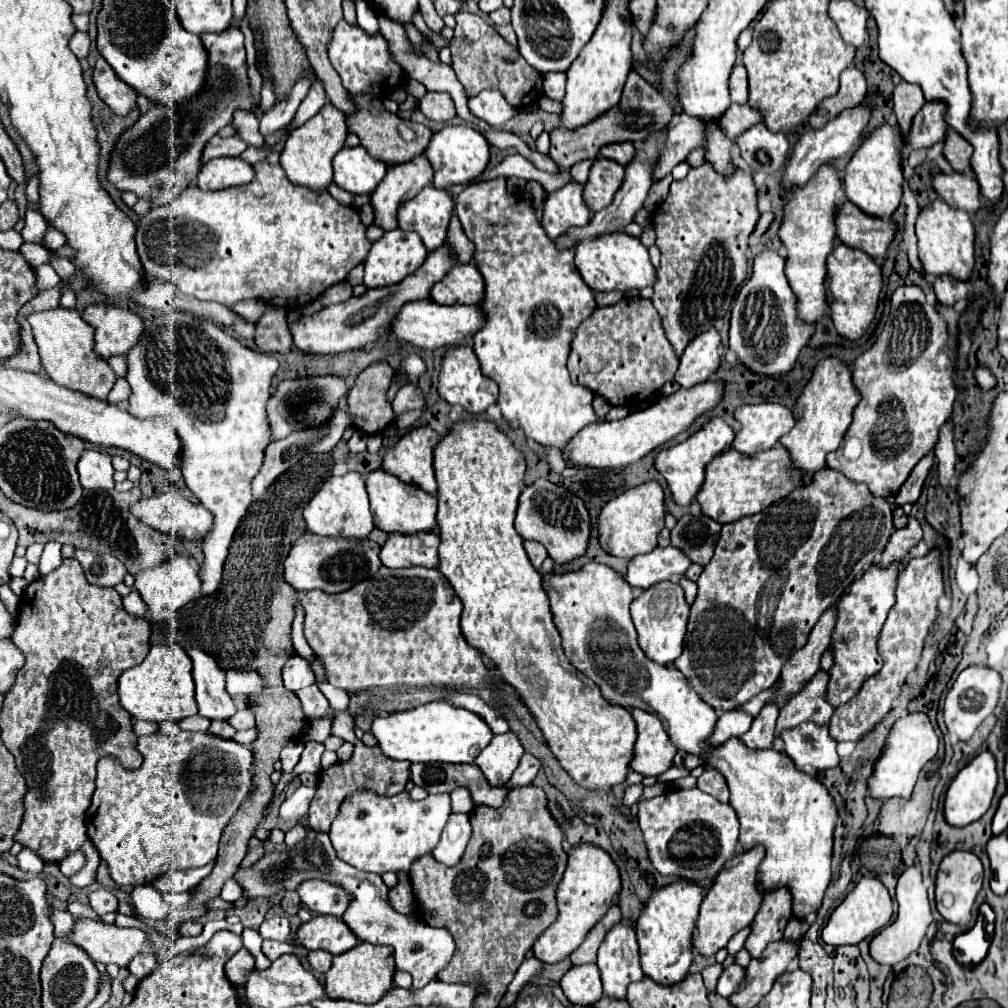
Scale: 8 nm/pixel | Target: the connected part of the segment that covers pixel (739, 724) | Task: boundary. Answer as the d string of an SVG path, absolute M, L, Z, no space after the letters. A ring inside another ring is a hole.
M728 711L722 713L722 717L716 723L714 733L708 739L708 745L720 745L724 741L728 741L730 737L742 737L752 725L752 715L744 713L744 711Z

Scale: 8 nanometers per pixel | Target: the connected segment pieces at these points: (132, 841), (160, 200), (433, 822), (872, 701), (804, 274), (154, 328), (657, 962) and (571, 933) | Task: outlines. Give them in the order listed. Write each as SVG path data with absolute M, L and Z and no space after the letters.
M180 731L178 735L170 737L164 733L154 733L148 737L138 737L138 745L136 751L144 757L144 763L140 769L124 769L124 765L120 765L118 757L102 757L98 761L98 779L96 779L96 791L92 797L92 805L88 809L86 815L86 827L88 827L88 837L94 841L100 857L108 863L110 867L110 875L116 883L120 885L148 885L152 883L160 873L166 871L178 871L178 869L194 869L194 867L202 867L208 861L212 861L218 855L218 843L220 837L224 833L224 827L228 825L228 821L236 815L236 809L240 809L240 805L244 803L244 799L248 797L248 791L252 787L252 767L254 767L254 753L252 747L240 745L234 739L222 739L218 735L212 735L208 731Z
M232 27L224 33L204 33L200 39L210 57L208 89L198 99L184 105L152 105L150 111L140 115L138 123L120 137L110 159L110 183L120 191L134 191L138 197L150 197L154 205L170 203L188 187L202 167L200 155L204 145L218 129L232 121L234 109L252 109L242 31Z
M406 789L392 797L372 791L350 793L342 801L336 819L332 821L330 841L336 849L336 855L358 871L378 875L388 871L410 873L410 867L416 859L420 859L424 853L432 853L438 847L450 813L450 793L428 795L422 801L414 801Z
M932 549L924 557L910 559L900 571L896 583L896 603L888 613L888 619L878 637L878 653L884 659L884 667L864 681L864 687L844 705L840 705L830 721L830 735L836 741L860 741L868 735L882 717L892 709L894 701L900 697L900 687L906 681L906 675L918 665L924 641L930 633L930 627L938 615L938 599L944 595L944 577L940 563L940 549Z
M828 163L820 167L820 173L800 189L792 189L792 197L786 197L782 223L778 237L788 251L786 257L786 277L796 295L796 313L800 321L816 325L824 315L830 313L830 303L826 299L826 257L834 249L836 241L836 211L840 203L846 201L844 183L840 171Z
M166 313L146 325L138 345L128 353L128 383L132 387L130 413L134 417L166 417L178 433L182 451L180 465L188 489L198 501L214 513L214 527L204 539L204 567L200 567L202 595L218 589L222 565L228 555L236 527L252 504L251 482L264 461L264 449L270 443L270 423L266 405L272 397L272 377L278 371L278 361L262 351L244 347L240 341L224 333L210 321L200 321L188 313Z
M676 881L664 889L654 891L644 905L642 915L636 921L636 937L640 945L642 971L656 983L676 985L676 981L684 981L684 977L690 973L690 965L694 959L692 937L702 899L704 889L690 881Z
M576 845L568 851L568 867L566 873L558 885L556 899L560 915L558 919L540 935L540 939L534 943L532 951L542 963L560 963L566 957L570 957L572 951L582 945L584 937L588 935L588 929L604 917L608 911L608 905L614 905L614 897L622 891L620 871L616 863L610 859L610 855L594 845Z

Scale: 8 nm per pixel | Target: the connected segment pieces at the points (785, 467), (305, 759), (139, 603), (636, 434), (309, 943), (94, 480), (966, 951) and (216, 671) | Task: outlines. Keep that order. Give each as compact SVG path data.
M776 445L776 449L768 449L752 457L736 453L732 449L710 461L710 465L706 467L706 481L696 501L702 505L704 515L724 525L746 515L760 513L768 505L784 499L788 493L792 493L792 489L800 485L804 485L804 471L792 465L792 457L782 445Z
M306 741L304 743L304 753L300 757L300 763L294 767L292 775L300 775L300 773L320 773L320 759L324 753L324 745L318 741Z
M133 590L128 597L122 599L124 609L134 617L144 617L144 613L148 611L148 607L144 605L144 599L140 597L140 593L137 590Z
M706 381L690 389L678 389L676 393L668 397L660 397L650 407L634 411L624 419L600 421L598 425L584 427L576 437L572 437L572 441L562 449L562 453L570 467L580 465L580 467L606 469L606 467L630 465L634 461L640 461L644 455L648 455L658 445L686 431L694 423L696 417L714 409L724 399L724 391L726 391L724 381Z
M316 915L302 923L296 931L296 939L310 951L324 949L332 955L340 955L358 945L356 933L348 929L344 919L332 915Z
M88 449L82 453L78 461L78 473L80 473L80 483L84 489L112 489L114 487L114 469L110 463L110 455Z
M982 905L972 929L960 933L954 939L954 957L964 967L976 967L988 953L994 935L994 911L990 905Z
M188 649L188 655L194 663L192 675L196 683L198 713L212 721L230 719L236 713L236 707L226 691L224 671L218 667L214 657L200 649Z

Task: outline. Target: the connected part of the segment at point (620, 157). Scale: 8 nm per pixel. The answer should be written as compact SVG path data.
M624 141L624 143L612 143L612 145L604 145L604 149L600 149L602 157L606 159L612 159L612 161L618 161L620 165L628 165L630 159L634 157L634 145L630 141Z

